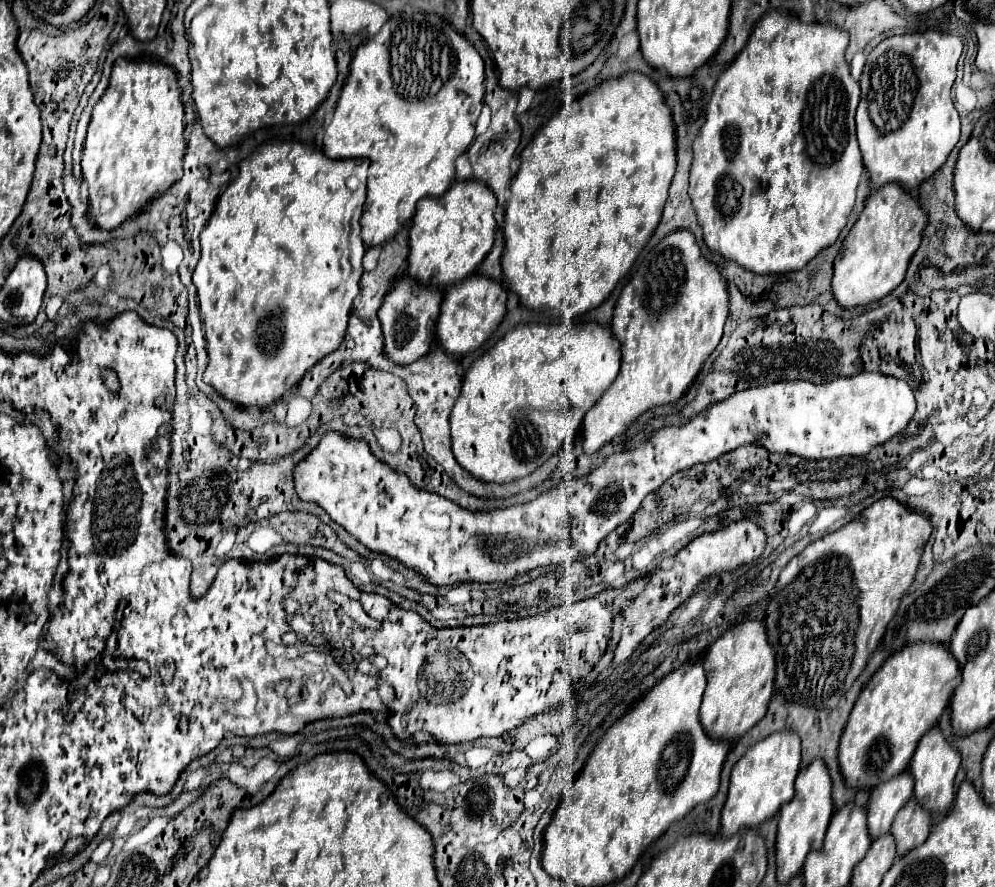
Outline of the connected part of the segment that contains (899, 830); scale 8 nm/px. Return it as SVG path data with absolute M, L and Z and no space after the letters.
M909 799L907 805L895 815L891 835L897 841L897 855L919 847L931 831L931 815L915 801Z

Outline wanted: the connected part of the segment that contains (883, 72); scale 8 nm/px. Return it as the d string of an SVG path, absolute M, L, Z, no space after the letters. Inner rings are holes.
M937 31L895 35L883 39L867 57L861 75L861 101L855 115L857 141L863 155L865 171L875 187L885 183L899 183L905 189L917 189L929 179L949 157L959 141L959 115L951 101L951 87L955 81L957 61L961 57L961 39Z

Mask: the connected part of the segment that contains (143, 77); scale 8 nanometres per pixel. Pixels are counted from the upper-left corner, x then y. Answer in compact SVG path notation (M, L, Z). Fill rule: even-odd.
M117 59L109 87L93 107L81 159L95 225L107 231L119 227L181 177L185 155L183 133L185 113L175 69L159 61Z

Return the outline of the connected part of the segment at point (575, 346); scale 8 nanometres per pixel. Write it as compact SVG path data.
M593 321L576 325L519 323L503 335L463 377L459 401L449 415L453 455L473 477L493 483L509 483L539 469L565 439L581 427L587 409L615 381L621 365L621 345L609 327Z

